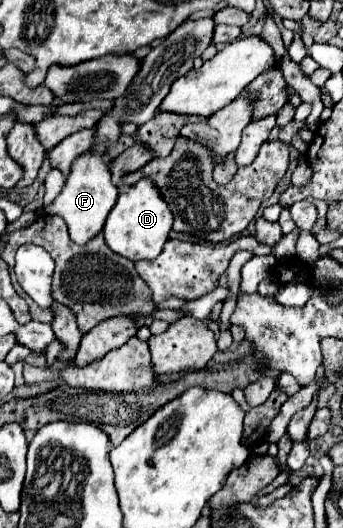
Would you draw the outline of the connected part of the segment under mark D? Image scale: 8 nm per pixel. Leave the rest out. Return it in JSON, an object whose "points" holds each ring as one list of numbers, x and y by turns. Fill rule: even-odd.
{"points":[[138,182,132,186,128,192,122,192,118,196,114,208,108,214,106,224,104,224,104,240,108,248,132,262,138,260,154,260,162,252,164,242,168,240,168,234,172,230,172,214,166,202,162,202,162,196,158,190,154,190,152,182]]}

